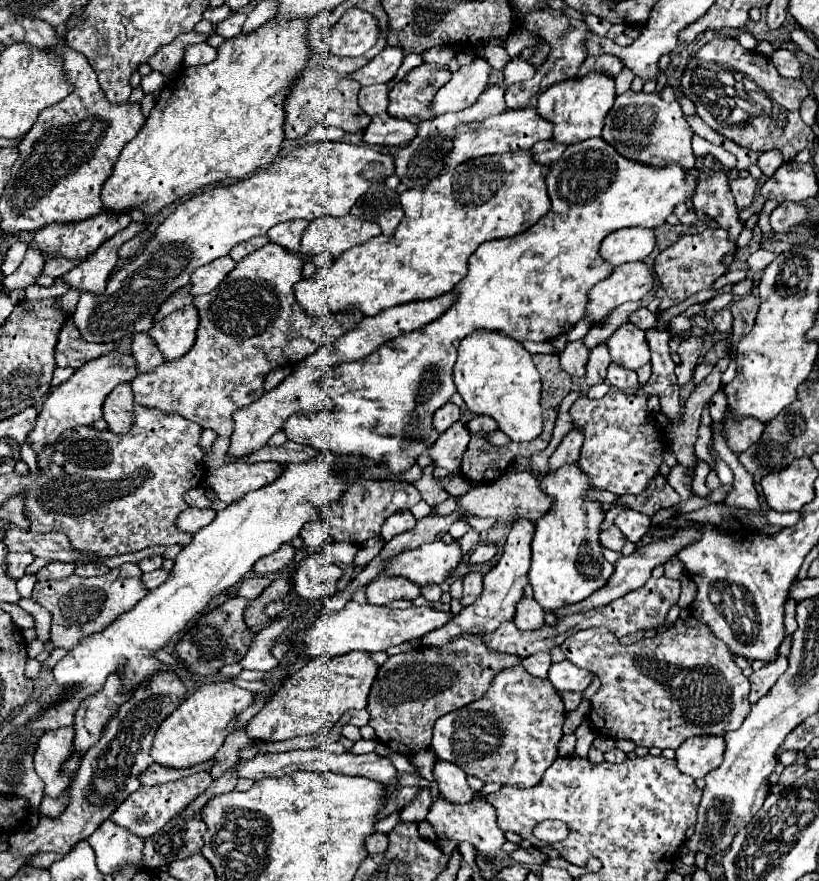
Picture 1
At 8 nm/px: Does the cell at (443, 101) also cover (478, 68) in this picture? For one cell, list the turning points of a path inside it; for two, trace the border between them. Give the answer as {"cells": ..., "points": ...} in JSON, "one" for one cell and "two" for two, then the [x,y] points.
{"cells":"one","points":[[463,91]]}

